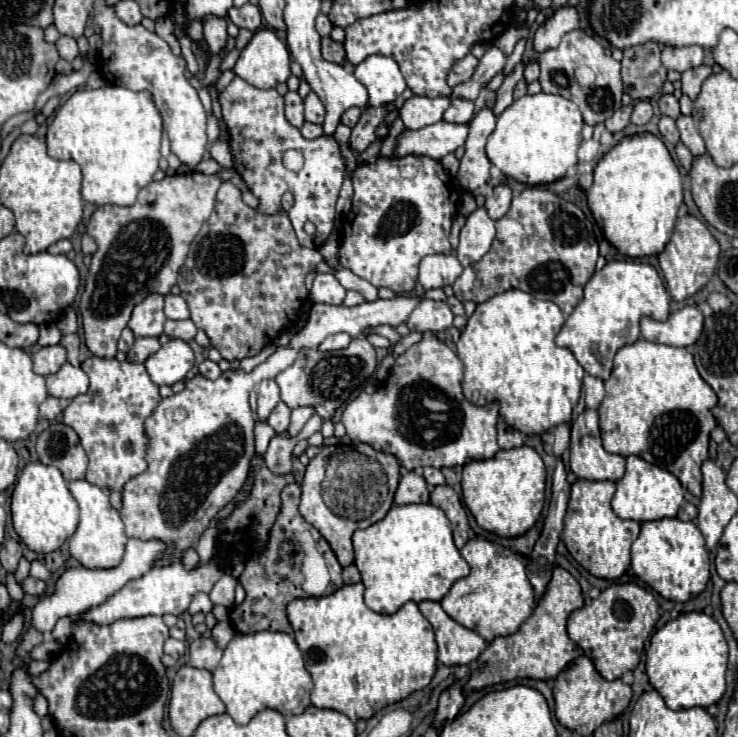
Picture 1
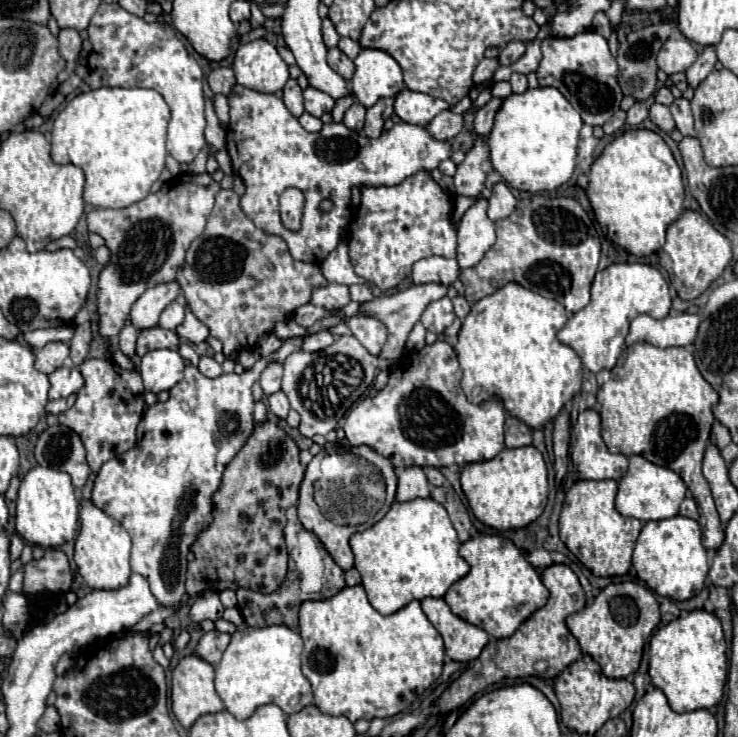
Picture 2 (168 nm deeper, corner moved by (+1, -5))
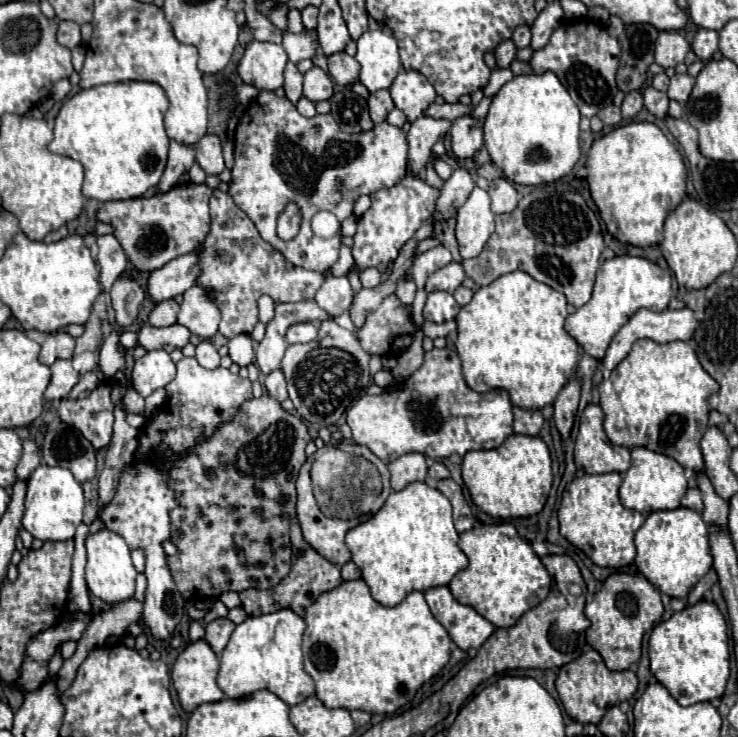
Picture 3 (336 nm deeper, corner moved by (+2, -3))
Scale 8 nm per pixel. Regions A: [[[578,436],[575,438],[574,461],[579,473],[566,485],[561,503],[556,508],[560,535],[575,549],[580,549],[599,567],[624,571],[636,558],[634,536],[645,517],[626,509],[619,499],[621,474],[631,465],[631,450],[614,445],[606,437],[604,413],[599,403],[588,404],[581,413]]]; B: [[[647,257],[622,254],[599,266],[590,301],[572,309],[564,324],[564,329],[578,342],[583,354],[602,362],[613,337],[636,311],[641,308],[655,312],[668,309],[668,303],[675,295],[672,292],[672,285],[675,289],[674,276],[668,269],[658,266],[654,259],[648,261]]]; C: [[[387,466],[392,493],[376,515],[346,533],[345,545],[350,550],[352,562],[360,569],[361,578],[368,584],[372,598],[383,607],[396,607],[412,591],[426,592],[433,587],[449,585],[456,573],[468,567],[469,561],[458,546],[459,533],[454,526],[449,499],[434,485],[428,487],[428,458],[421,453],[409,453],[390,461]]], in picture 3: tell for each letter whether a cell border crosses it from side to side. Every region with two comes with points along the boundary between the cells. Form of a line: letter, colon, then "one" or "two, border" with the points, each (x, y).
A: two, border (580, 472), (584, 471), (594, 474), (616, 471), (620, 474)
B: one
C: two, border (427, 481), (412, 481), (404, 488), (393, 490)

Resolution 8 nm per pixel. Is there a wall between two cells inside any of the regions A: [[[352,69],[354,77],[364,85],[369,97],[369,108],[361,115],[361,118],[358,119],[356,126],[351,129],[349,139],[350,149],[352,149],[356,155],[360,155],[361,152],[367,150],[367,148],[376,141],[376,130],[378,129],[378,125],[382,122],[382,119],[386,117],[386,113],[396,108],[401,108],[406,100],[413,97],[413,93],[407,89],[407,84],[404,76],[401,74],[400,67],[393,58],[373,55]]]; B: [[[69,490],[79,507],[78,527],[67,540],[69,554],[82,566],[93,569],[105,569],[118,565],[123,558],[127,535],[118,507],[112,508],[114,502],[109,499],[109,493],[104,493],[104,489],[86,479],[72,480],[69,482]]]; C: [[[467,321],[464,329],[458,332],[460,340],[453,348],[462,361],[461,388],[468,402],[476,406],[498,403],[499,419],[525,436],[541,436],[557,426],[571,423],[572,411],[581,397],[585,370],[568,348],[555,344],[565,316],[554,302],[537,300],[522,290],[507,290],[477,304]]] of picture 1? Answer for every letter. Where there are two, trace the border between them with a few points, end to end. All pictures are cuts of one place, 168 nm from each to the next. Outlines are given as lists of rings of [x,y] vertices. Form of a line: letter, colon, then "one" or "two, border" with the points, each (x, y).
A: two, border (407, 90), (391, 104), (386, 104), (380, 108), (369, 107)
B: one
C: one

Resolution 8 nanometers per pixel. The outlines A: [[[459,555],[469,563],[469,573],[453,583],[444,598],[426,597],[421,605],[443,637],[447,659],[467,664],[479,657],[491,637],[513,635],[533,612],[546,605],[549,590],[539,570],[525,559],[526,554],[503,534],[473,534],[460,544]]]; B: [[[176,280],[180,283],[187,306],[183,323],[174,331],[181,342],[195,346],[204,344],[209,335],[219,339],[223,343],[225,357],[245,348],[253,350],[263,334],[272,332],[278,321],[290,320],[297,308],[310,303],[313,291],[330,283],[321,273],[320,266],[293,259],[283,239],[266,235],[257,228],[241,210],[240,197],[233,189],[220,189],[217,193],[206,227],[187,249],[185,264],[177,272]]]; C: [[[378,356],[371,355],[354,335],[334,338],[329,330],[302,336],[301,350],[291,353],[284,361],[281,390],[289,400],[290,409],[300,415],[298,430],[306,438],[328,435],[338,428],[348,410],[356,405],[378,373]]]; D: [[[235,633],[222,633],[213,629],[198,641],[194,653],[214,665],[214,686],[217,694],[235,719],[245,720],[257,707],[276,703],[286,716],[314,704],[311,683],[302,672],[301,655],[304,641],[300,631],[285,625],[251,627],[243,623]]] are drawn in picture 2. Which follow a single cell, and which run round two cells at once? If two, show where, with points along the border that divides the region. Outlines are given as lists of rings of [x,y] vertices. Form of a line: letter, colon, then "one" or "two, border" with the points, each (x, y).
A: two, border (444, 597), (444, 600), (453, 612), (472, 624), (480, 626), (491, 636)
B: two, border (187, 306), (206, 326), (210, 334)
C: two, border (334, 338), (331, 343), (321, 350), (313, 352), (301, 350)
D: two, border (231, 634), (228, 645), (222, 652), (220, 660), (214, 666)

